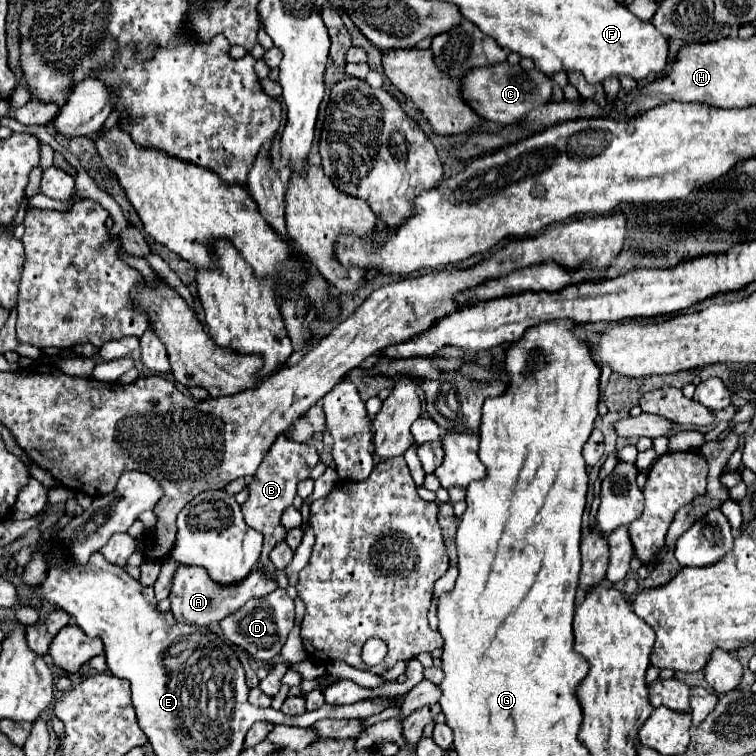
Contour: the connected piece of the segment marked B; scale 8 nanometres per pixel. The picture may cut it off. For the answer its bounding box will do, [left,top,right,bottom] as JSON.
[242,434,318,572]

